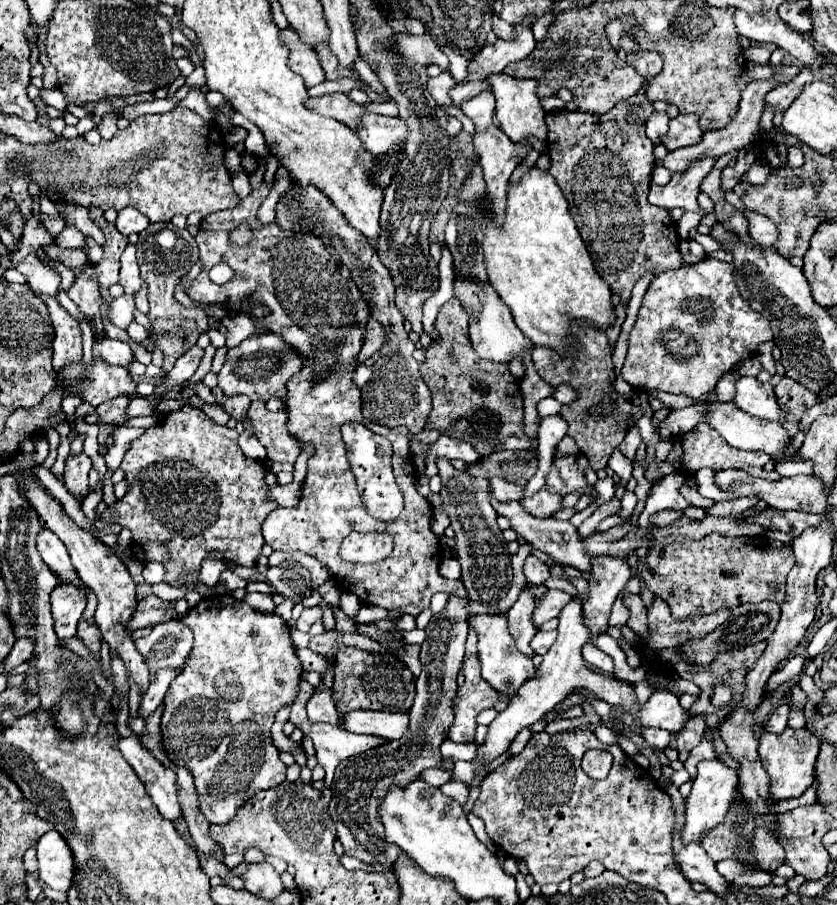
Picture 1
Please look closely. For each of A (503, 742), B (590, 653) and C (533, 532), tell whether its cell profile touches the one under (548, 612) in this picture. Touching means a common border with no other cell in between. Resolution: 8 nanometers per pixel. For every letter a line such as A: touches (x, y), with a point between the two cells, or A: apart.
A: touches (563, 606)
B: apart
C: apart

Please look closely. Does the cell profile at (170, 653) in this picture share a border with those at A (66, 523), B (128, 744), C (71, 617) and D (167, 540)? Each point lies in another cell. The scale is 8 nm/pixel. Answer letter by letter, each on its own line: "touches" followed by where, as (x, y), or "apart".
A: touches (144, 660)
B: apart
C: apart
D: apart

